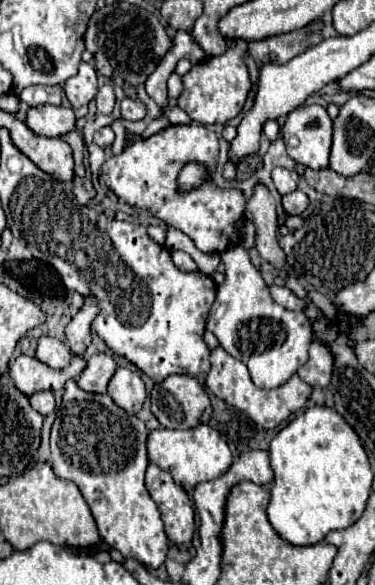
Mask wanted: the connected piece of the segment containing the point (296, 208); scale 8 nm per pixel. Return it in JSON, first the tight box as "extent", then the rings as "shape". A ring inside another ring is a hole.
{"extent":[283,191,307,215],"shape":[[[301,191],[283,195],[283,209],[287,215],[299,215],[305,207],[307,207],[307,195],[303,195]]]}

